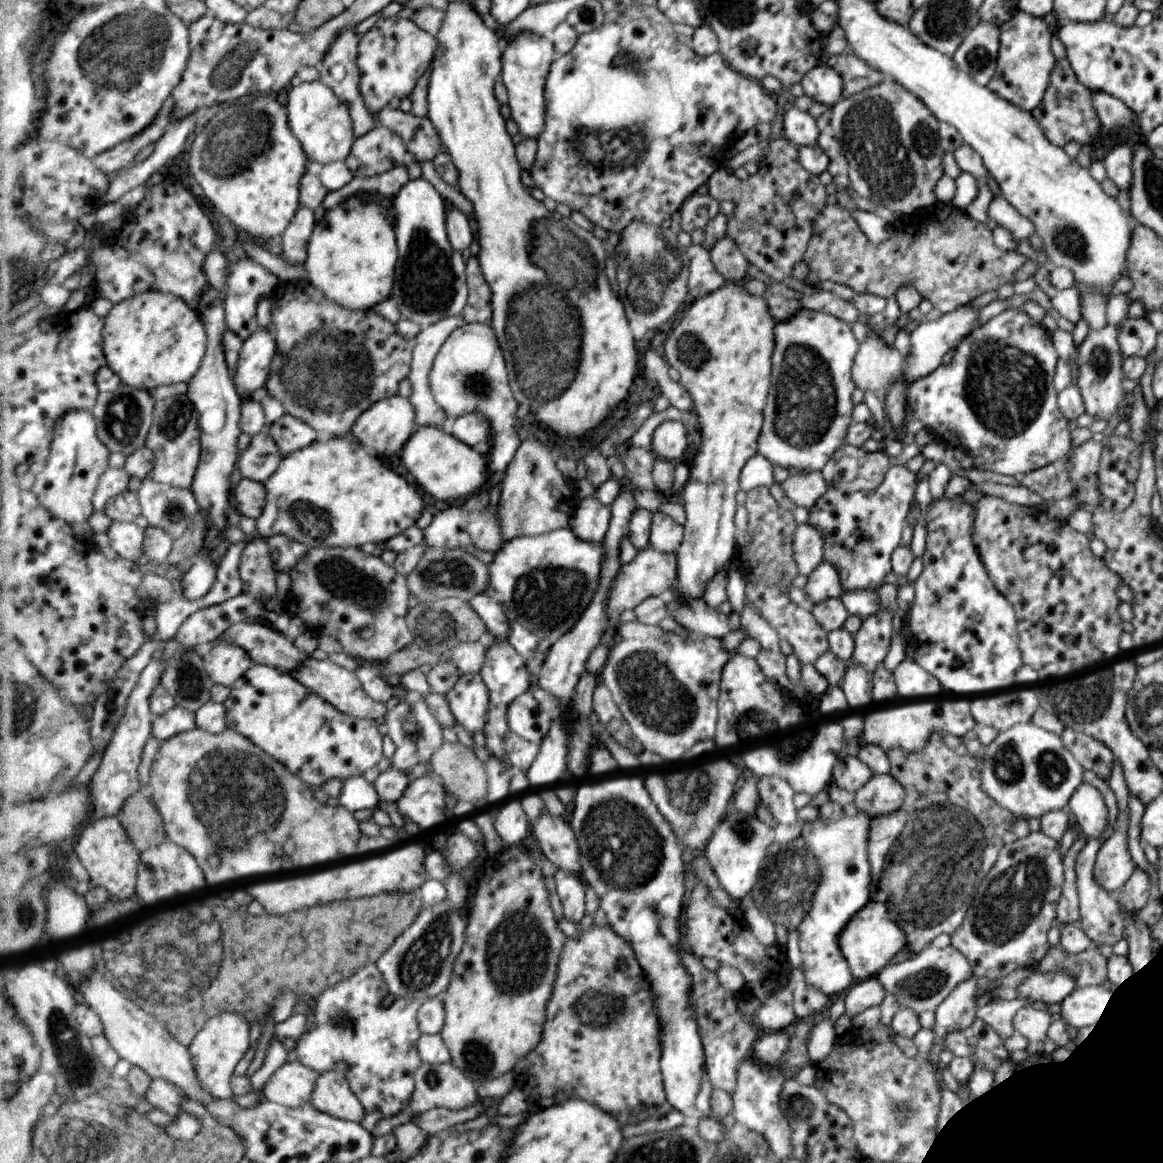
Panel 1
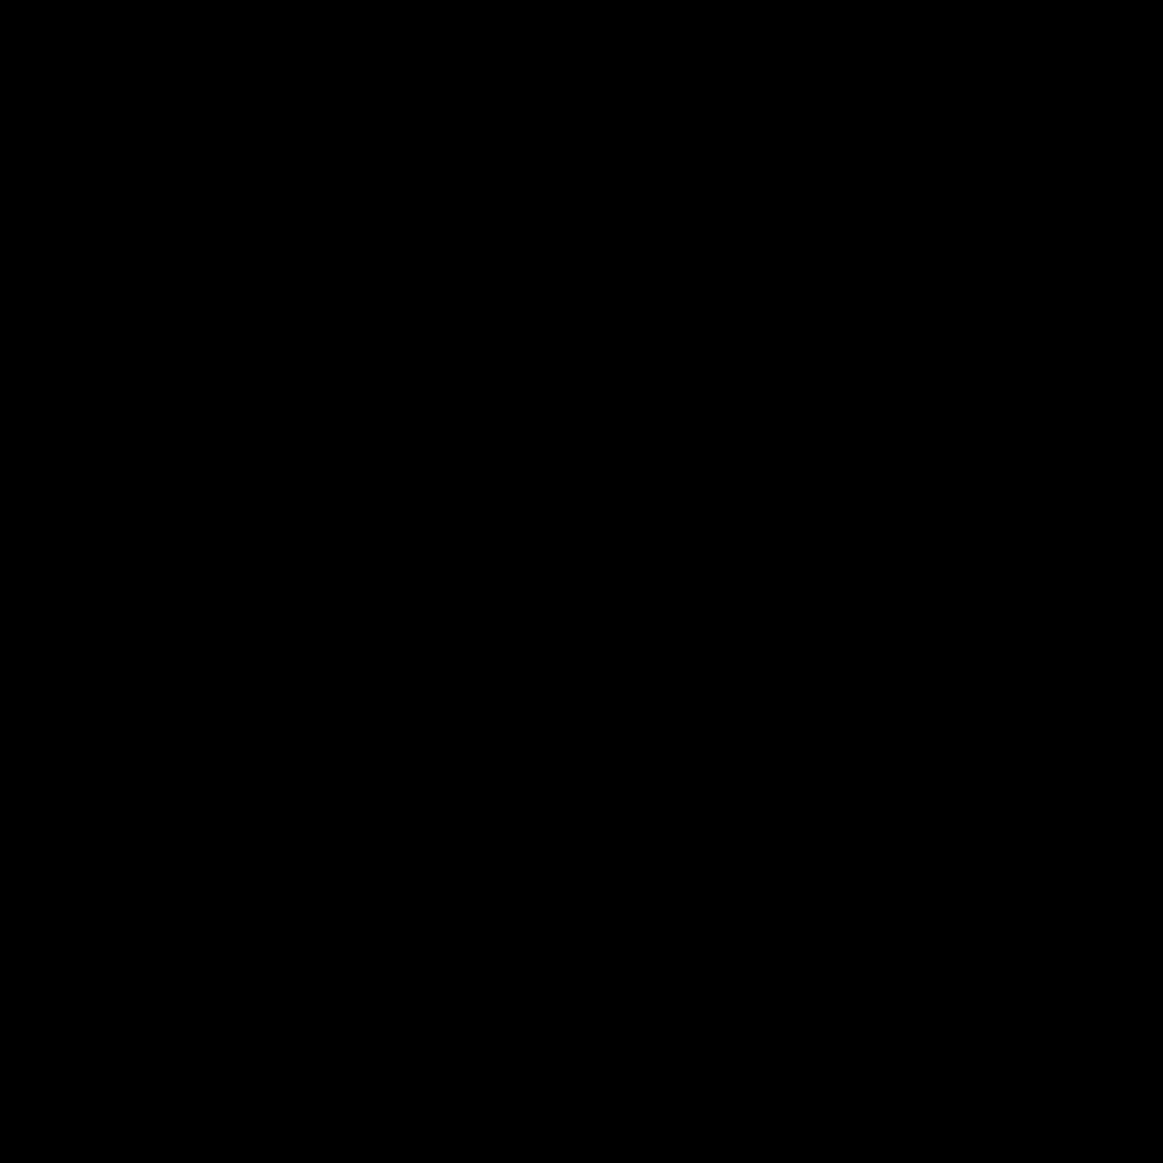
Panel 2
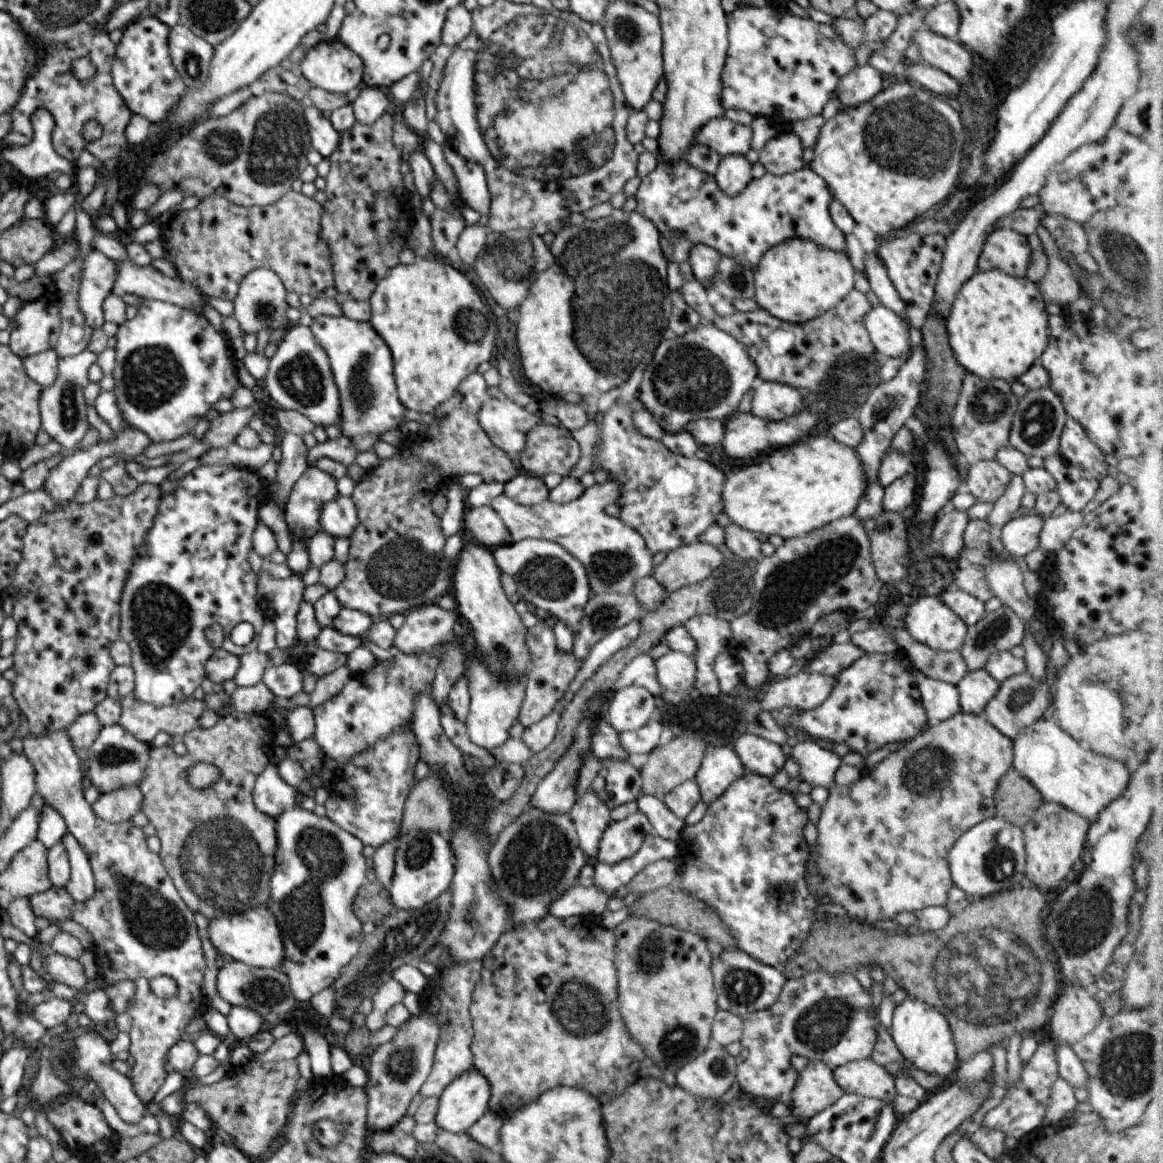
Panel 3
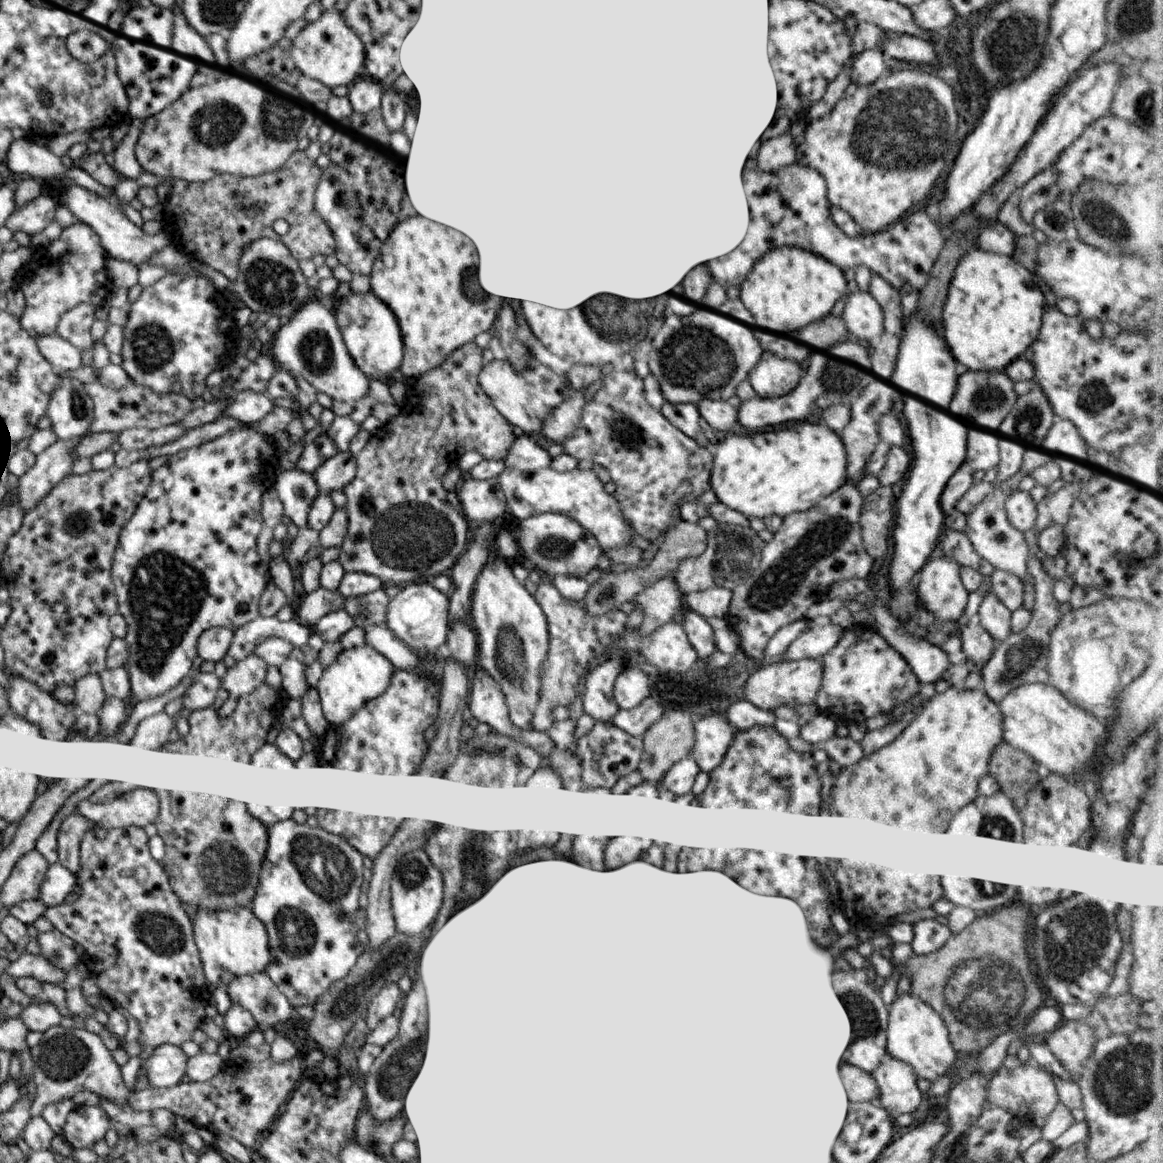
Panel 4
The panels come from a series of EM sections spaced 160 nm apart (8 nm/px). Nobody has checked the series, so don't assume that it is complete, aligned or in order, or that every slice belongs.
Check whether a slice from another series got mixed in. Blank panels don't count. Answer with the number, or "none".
none

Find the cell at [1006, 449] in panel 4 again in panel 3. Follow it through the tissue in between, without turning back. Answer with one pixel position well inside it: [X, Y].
[1005, 510]

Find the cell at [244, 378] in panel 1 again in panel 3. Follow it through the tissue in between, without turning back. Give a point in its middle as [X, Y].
[891, 335]

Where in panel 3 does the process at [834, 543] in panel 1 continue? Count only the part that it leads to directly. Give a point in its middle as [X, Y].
[310, 493]

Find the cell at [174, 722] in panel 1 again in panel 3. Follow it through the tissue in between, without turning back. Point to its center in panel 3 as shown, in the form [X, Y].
[978, 687]

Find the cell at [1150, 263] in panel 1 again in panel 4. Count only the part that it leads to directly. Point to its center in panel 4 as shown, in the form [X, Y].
[35, 217]

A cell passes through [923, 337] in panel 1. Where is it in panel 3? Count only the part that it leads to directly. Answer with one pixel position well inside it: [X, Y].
[149, 284]

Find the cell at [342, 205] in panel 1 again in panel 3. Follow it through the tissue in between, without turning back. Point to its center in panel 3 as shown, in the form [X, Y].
[797, 280]

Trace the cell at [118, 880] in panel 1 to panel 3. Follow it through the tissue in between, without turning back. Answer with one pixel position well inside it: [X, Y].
[1056, 837]

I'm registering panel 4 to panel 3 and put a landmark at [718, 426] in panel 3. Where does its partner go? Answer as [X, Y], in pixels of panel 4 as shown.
[723, 408]

